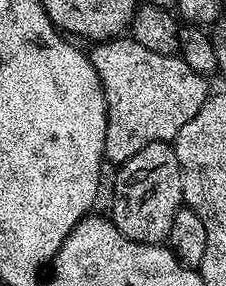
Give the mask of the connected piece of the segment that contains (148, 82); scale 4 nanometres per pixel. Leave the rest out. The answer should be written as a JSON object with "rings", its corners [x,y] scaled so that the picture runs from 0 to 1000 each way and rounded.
{"rings":[[[527,126],[429,150],[420,175],[394,178],[398,220],[451,283],[451,318],[469,353],[469,472],[460,476],[460,552],[473,570],[535,573],[677,497],[765,500],[774,476],[885,392],[920,339],[916,262],[867,252],[788,189],[712,189],[637,168],[637,154],[571,126]]]}

